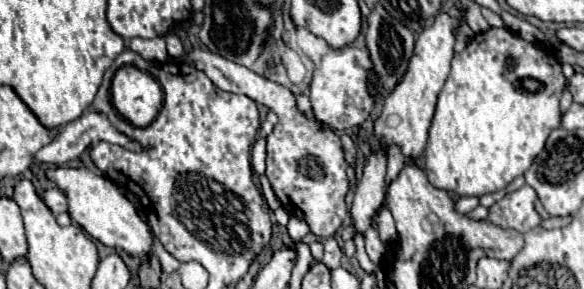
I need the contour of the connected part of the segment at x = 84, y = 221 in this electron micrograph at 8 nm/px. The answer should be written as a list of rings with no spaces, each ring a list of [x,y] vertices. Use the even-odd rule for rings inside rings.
[[[49,168],[45,170],[45,176],[59,186],[61,192],[67,196],[69,214],[75,218],[75,222],[95,240],[103,242],[105,246],[125,250],[127,254],[135,254],[141,260],[151,254],[153,236],[147,230],[147,224],[137,216],[135,206],[119,192],[119,188],[103,178],[101,174],[95,174],[87,168]]]

